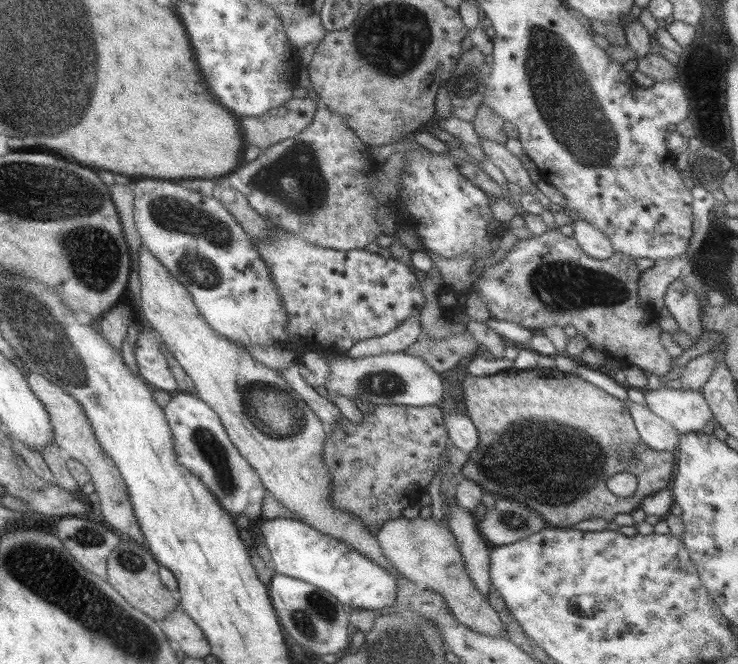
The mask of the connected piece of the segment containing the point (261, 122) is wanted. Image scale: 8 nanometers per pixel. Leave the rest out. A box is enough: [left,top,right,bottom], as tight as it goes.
[238,98,316,151]

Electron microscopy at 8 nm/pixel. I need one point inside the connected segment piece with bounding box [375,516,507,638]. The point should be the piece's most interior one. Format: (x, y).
(424, 551)

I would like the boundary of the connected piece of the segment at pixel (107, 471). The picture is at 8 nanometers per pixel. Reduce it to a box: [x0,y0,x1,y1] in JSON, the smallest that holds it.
[25,371,146,547]

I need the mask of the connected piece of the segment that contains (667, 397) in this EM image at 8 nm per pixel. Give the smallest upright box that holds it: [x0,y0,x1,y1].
[643,385,713,434]

